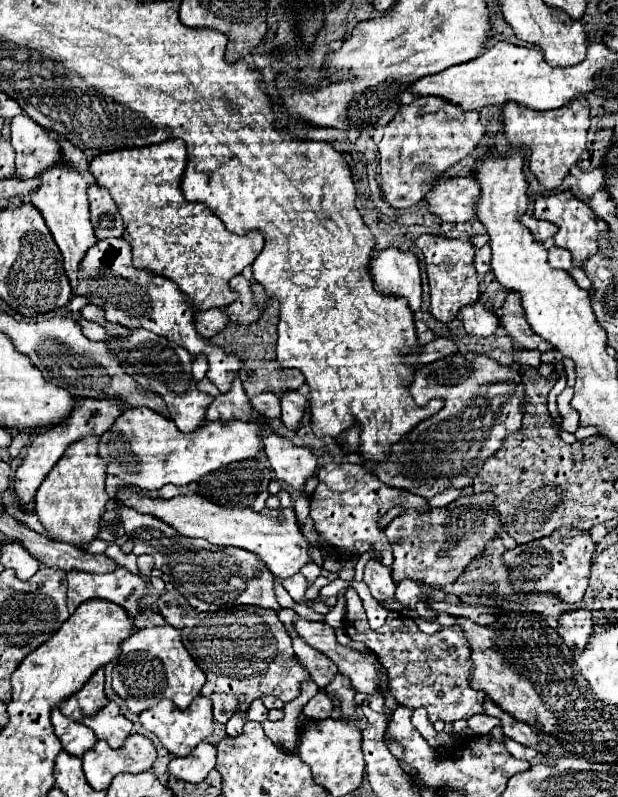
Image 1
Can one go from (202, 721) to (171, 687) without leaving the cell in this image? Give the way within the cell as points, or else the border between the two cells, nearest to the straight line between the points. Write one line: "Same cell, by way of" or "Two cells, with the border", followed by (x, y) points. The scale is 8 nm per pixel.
Two cells, with the border (141, 713), (155, 706), (160, 700), (165, 699), (172, 700), (180, 710), (186, 710), (192, 703), (192, 700), (201, 695)

